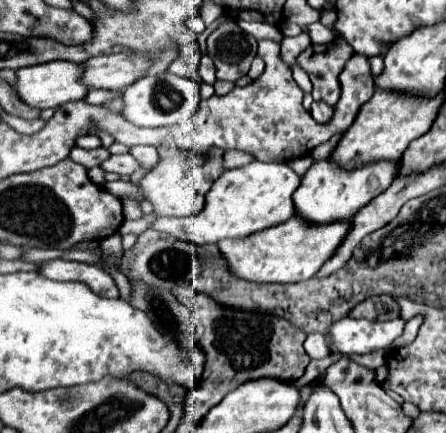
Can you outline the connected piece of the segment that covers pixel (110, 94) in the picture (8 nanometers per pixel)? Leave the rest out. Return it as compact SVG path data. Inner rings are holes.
M89 91L85 101L93 103L93 105L105 105L105 103L113 101L119 95L121 95L121 91Z

